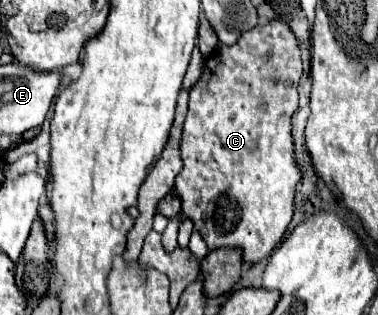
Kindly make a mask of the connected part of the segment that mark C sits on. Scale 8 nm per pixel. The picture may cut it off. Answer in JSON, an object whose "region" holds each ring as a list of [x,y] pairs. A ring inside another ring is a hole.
{"region":[[[270,21],[270,23],[260,23],[256,25],[250,33],[244,33],[244,37],[238,39],[236,45],[230,47],[220,47],[214,55],[210,55],[204,61],[202,75],[198,83],[190,89],[190,103],[188,103],[188,115],[184,121],[182,129],[182,141],[180,141],[180,157],[182,157],[182,171],[176,177],[176,193],[182,201],[182,213],[194,223],[194,231],[202,235],[206,241],[208,249],[218,249],[218,247],[236,247],[242,249],[242,261],[244,263],[258,263],[264,257],[272,253],[276,243],[282,239],[292,213],[294,213],[294,193],[296,185],[300,181],[300,169],[294,165],[294,143],[292,143],[292,133],[290,133],[290,119],[292,113],[298,109],[298,81],[302,77],[302,61],[300,61],[300,47],[286,23],[280,21]]]}

